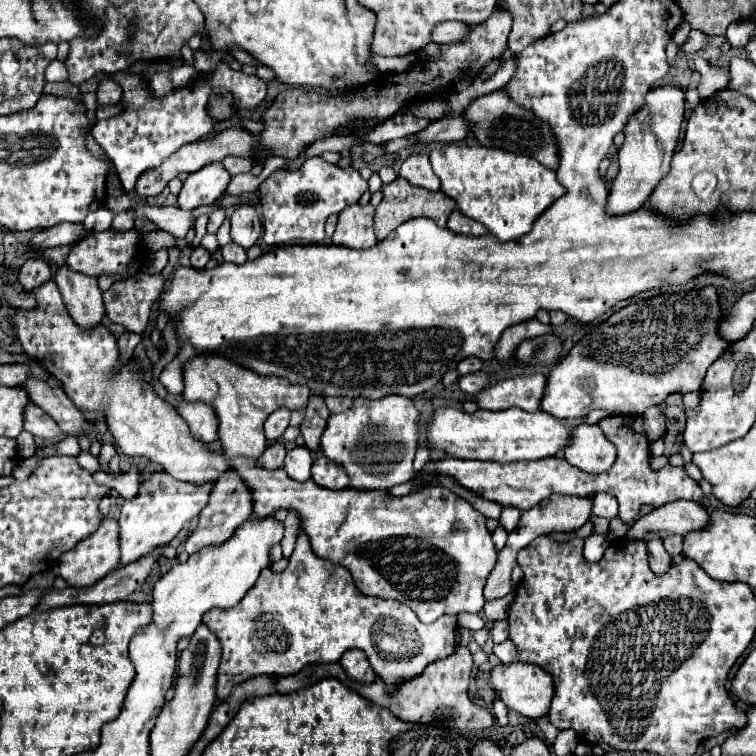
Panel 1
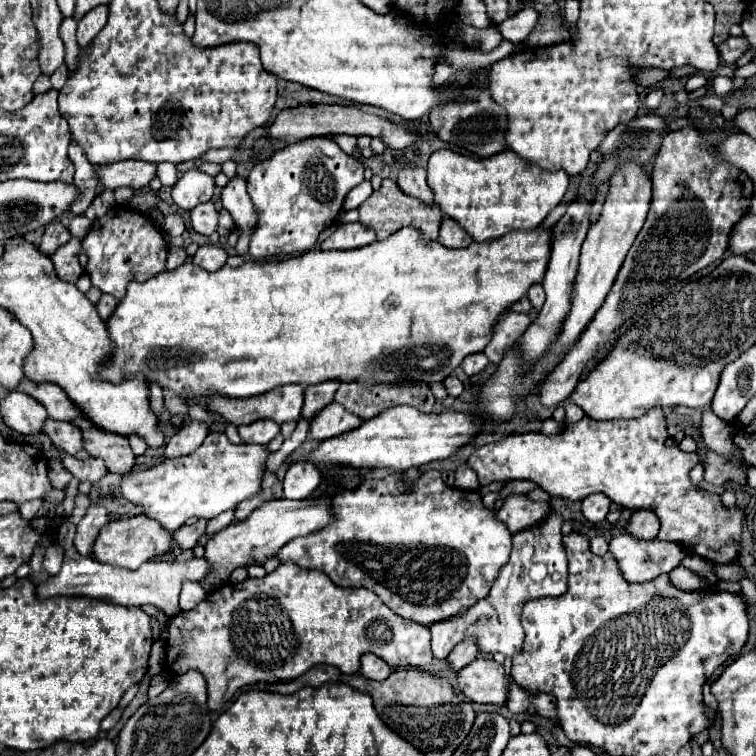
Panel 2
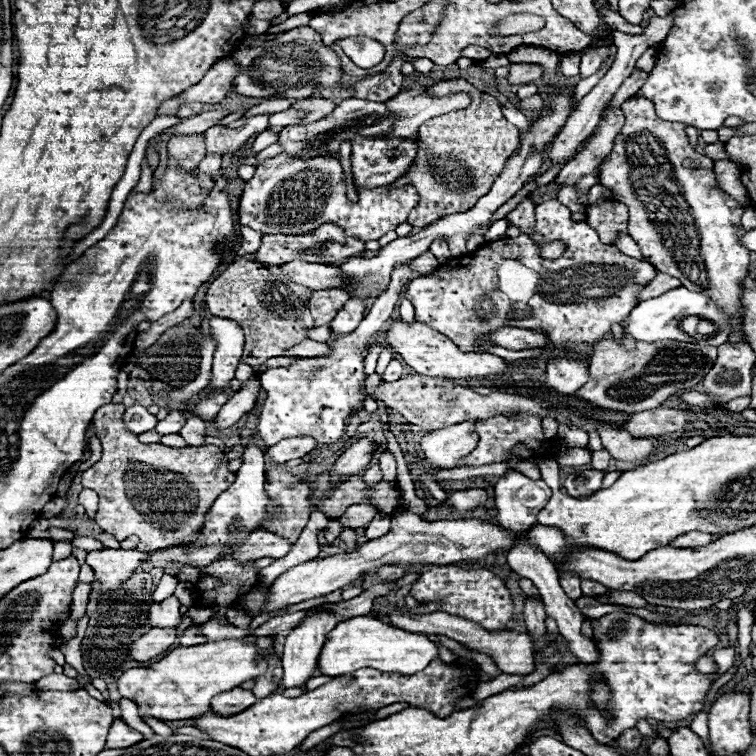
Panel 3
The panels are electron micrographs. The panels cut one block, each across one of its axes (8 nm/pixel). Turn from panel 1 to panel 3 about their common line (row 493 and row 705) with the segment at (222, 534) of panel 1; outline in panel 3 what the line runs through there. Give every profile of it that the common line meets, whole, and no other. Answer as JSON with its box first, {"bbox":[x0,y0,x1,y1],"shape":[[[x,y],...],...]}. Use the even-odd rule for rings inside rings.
{"bbox":[212,688,256,716],"shape":[[[233,688],[228,692],[224,692],[224,694],[218,694],[212,700],[212,710],[216,714],[222,714],[222,716],[232,716],[232,714],[238,714],[238,712],[246,710],[254,702],[256,702],[256,696],[250,690]]]}

